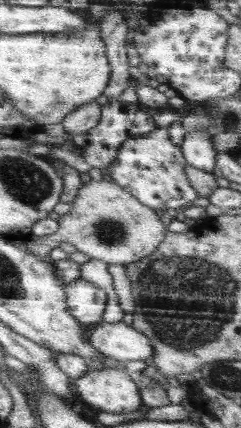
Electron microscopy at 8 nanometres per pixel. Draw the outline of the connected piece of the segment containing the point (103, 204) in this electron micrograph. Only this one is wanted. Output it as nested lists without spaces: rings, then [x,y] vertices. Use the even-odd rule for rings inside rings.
[[[91,180],[82,186],[70,213],[60,217],[61,228],[54,235],[28,239],[28,251],[50,262],[50,253],[65,241],[109,264],[137,263],[155,254],[168,237],[170,229],[160,216],[161,212],[142,203],[134,193],[118,182]]]

